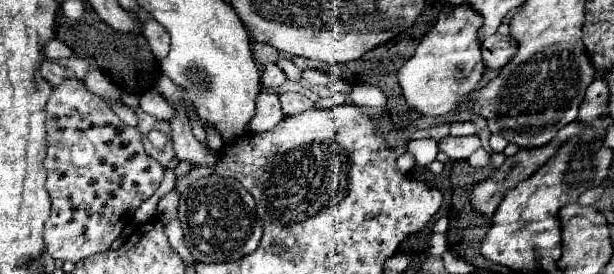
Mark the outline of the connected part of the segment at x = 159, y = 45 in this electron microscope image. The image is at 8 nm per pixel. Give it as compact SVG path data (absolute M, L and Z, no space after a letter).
M147 21L143 23L143 37L147 39L151 51L155 57L165 57L169 53L169 35L165 31L163 25L159 25L157 21Z

